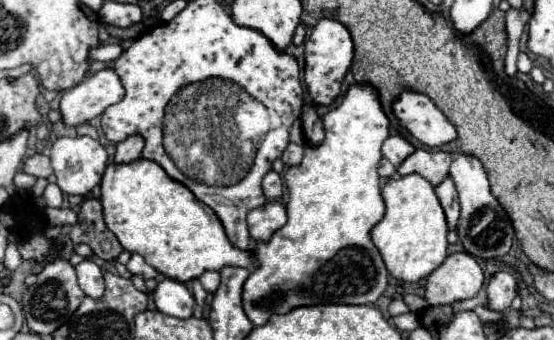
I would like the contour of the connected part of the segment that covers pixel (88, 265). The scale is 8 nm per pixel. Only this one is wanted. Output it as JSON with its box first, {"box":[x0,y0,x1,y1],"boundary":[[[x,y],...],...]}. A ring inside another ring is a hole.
{"box":[75,259,105,299],"boundary":[[[83,259],[75,269],[77,269],[77,277],[79,277],[79,287],[83,289],[83,293],[93,299],[99,299],[105,291],[101,267],[97,263],[93,263],[91,259]]]}

